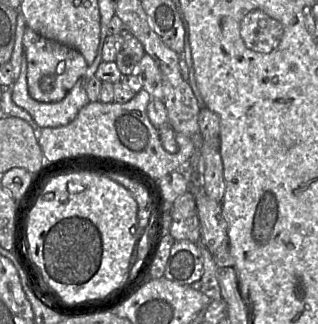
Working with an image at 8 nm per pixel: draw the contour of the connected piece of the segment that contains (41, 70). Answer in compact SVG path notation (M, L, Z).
M28 26L23 35L23 48L27 62L28 92L39 102L61 101L78 79L86 73L89 66L84 56L76 49L44 38Z

